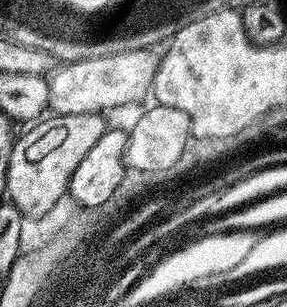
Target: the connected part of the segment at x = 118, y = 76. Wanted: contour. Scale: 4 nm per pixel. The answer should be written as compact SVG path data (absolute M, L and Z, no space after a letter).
M155 50L115 53L114 56L91 57L57 66L47 76L48 106L57 115L70 113L108 113L111 107L136 103L151 92L156 76L158 55Z

